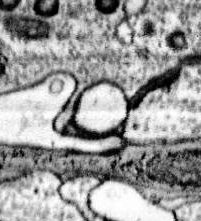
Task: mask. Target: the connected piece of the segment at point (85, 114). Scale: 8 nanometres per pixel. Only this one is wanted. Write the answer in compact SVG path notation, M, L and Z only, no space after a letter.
M98 82L82 92L74 124L92 136L104 136L120 130L126 120L126 112L128 100L124 98L124 92L116 84Z

